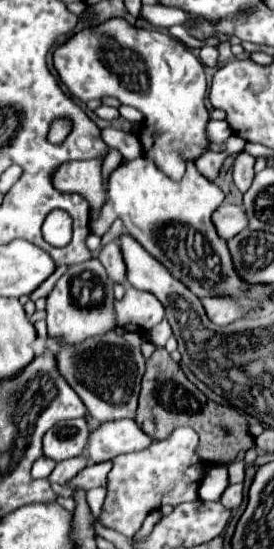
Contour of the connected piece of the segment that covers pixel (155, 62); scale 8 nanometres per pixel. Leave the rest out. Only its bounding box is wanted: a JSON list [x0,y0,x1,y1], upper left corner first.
[54,19,210,179]

